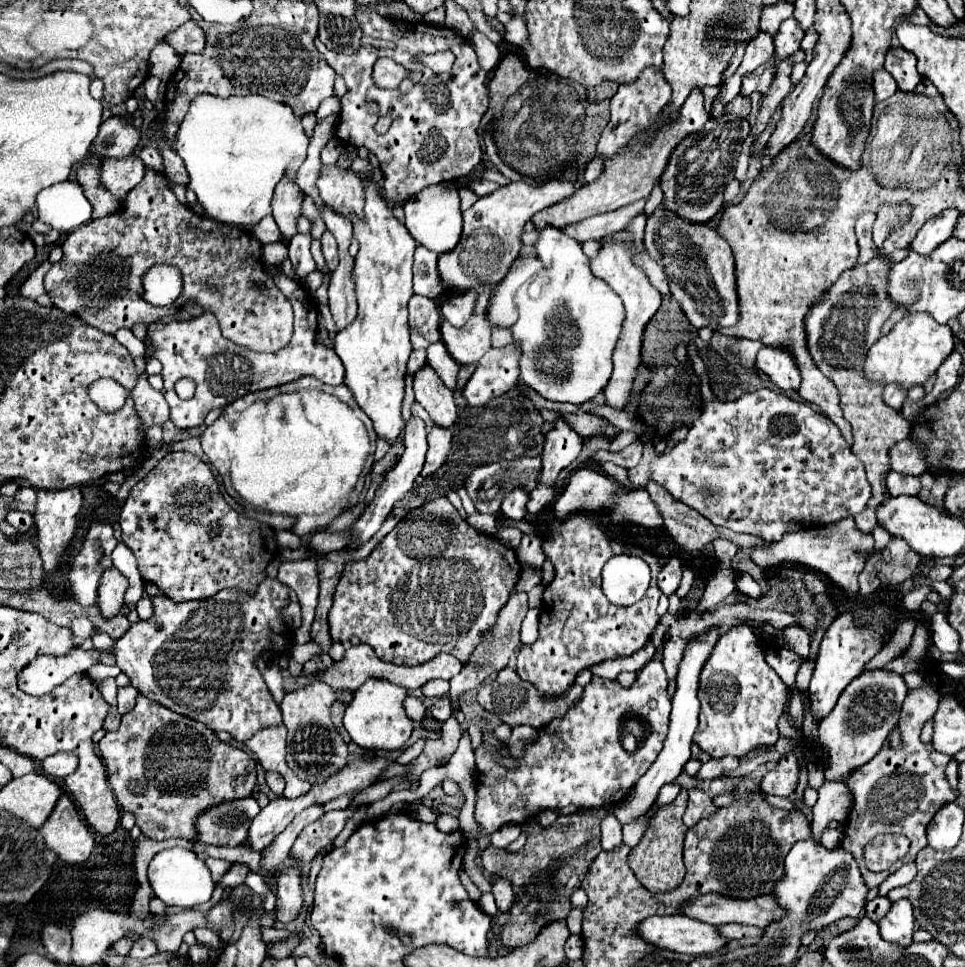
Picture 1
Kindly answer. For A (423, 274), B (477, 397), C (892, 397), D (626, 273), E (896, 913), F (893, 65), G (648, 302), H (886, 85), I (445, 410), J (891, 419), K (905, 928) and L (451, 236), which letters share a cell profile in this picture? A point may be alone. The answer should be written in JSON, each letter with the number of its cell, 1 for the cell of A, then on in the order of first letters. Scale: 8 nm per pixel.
{"A":1,"B":2,"C":3,"D":4,"E":5,"F":6,"G":4,"H":7,"I":8,"J":9,"K":5,"L":10}

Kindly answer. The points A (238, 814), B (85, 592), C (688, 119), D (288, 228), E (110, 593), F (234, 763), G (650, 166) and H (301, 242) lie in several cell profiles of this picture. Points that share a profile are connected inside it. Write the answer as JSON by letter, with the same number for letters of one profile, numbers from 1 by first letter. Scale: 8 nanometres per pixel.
{"A":1,"B":2,"C":3,"D":4,"E":5,"F":6,"G":3,"H":7}

